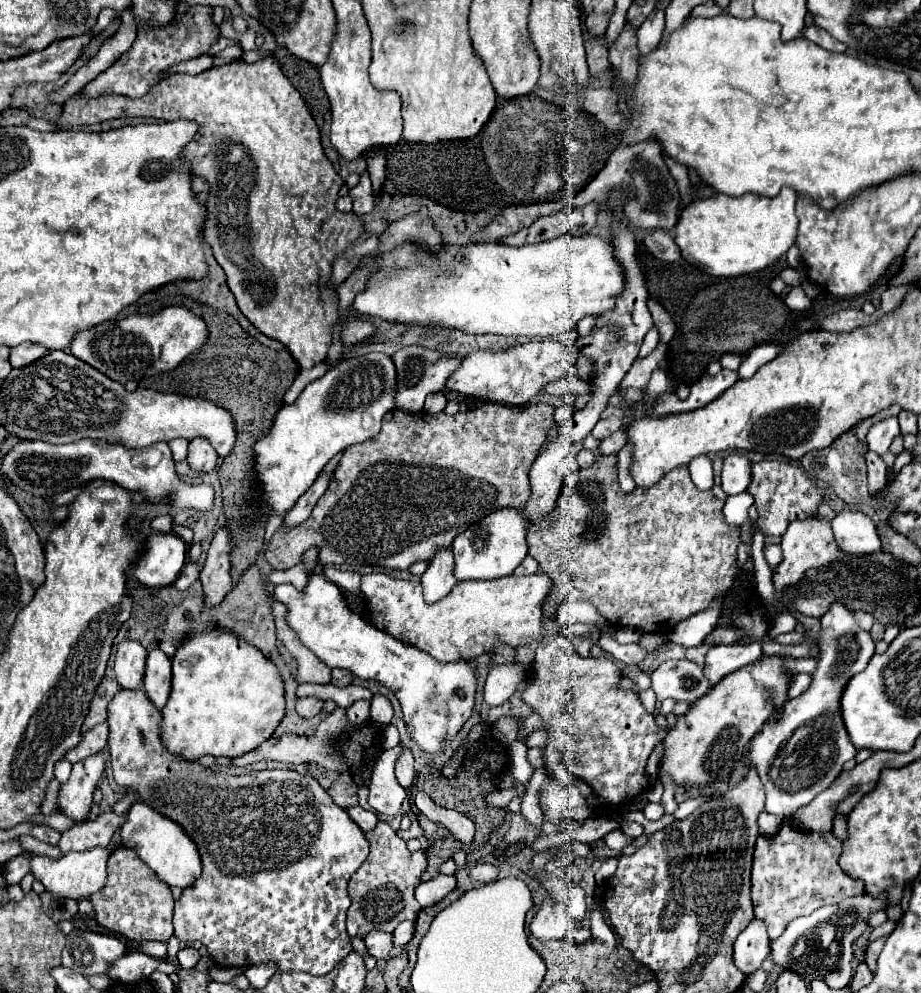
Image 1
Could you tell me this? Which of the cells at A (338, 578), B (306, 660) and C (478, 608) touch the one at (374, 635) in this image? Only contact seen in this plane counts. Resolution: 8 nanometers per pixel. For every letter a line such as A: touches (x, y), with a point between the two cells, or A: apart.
A: touches (332, 582)
B: touches (297, 634)
C: touches (409, 644)

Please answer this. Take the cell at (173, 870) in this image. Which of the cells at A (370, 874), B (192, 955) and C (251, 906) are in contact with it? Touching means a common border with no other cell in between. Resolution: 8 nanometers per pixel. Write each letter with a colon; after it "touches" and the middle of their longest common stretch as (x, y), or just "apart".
A: apart
B: apart
C: touches (185, 833)

